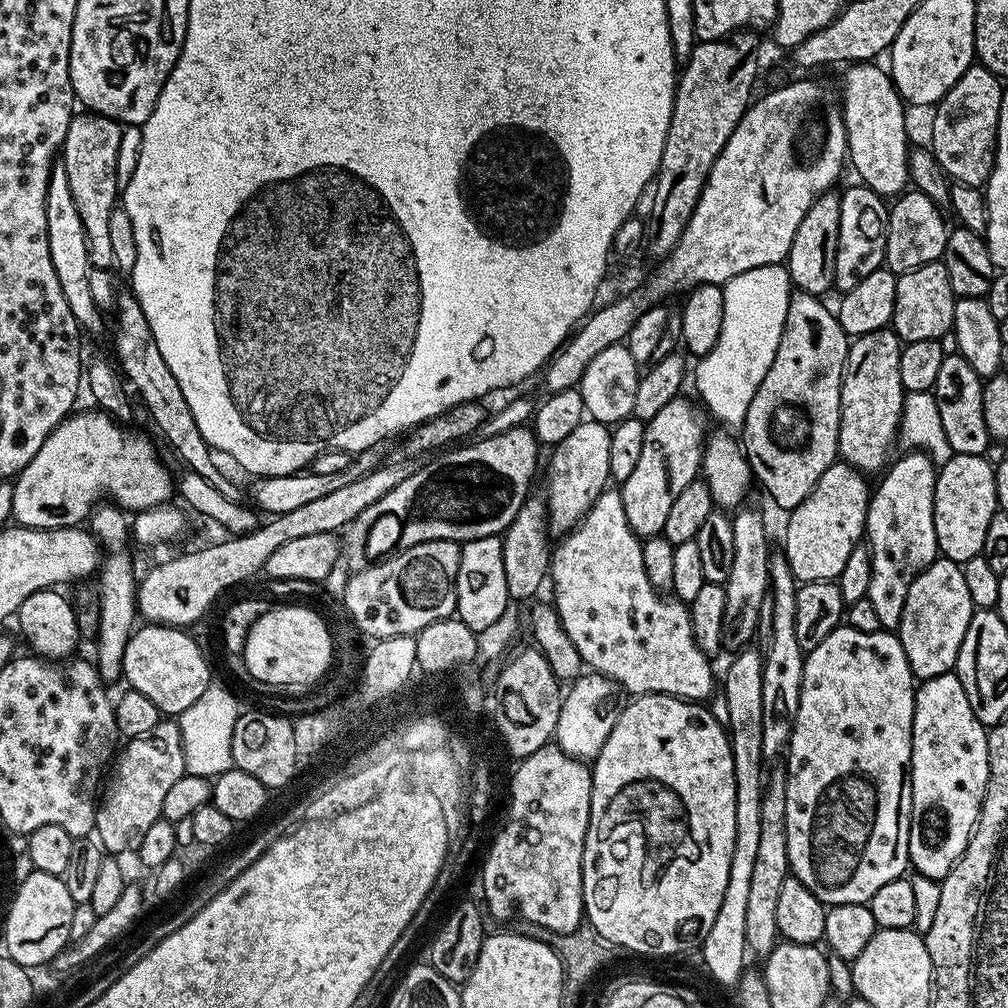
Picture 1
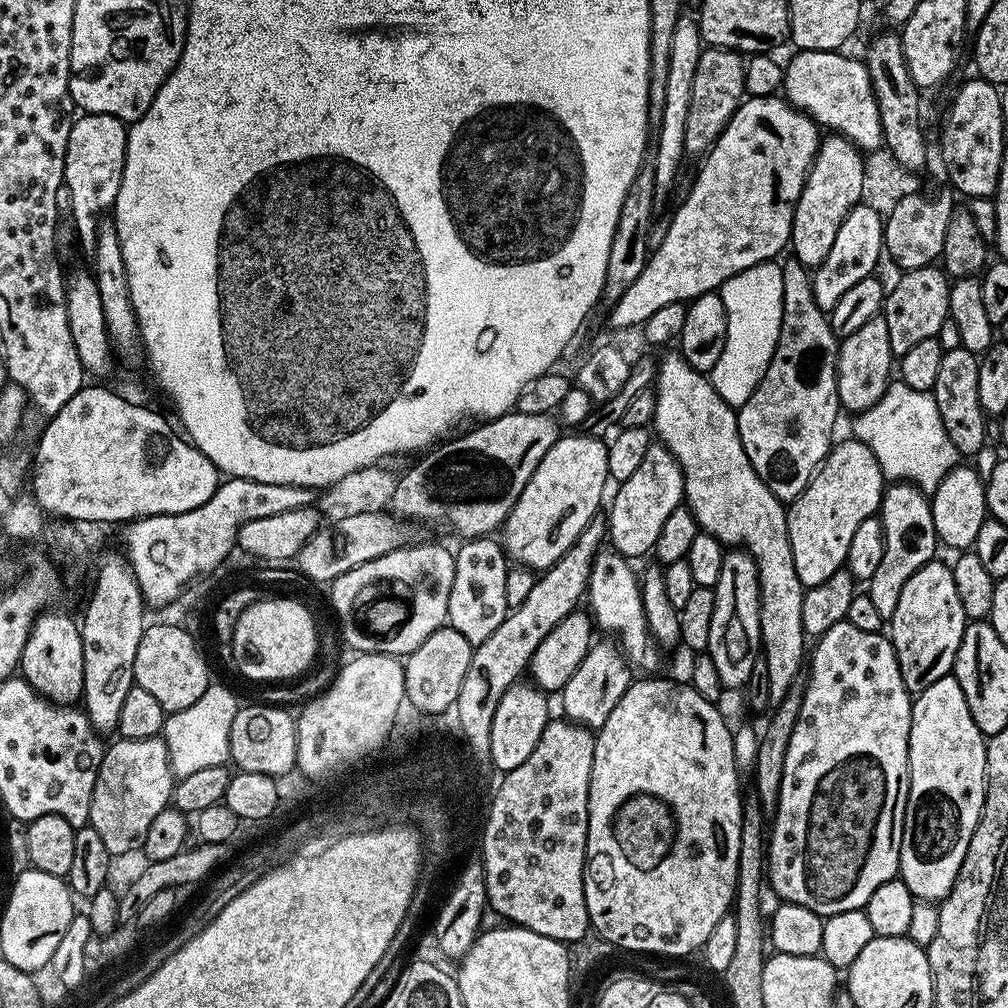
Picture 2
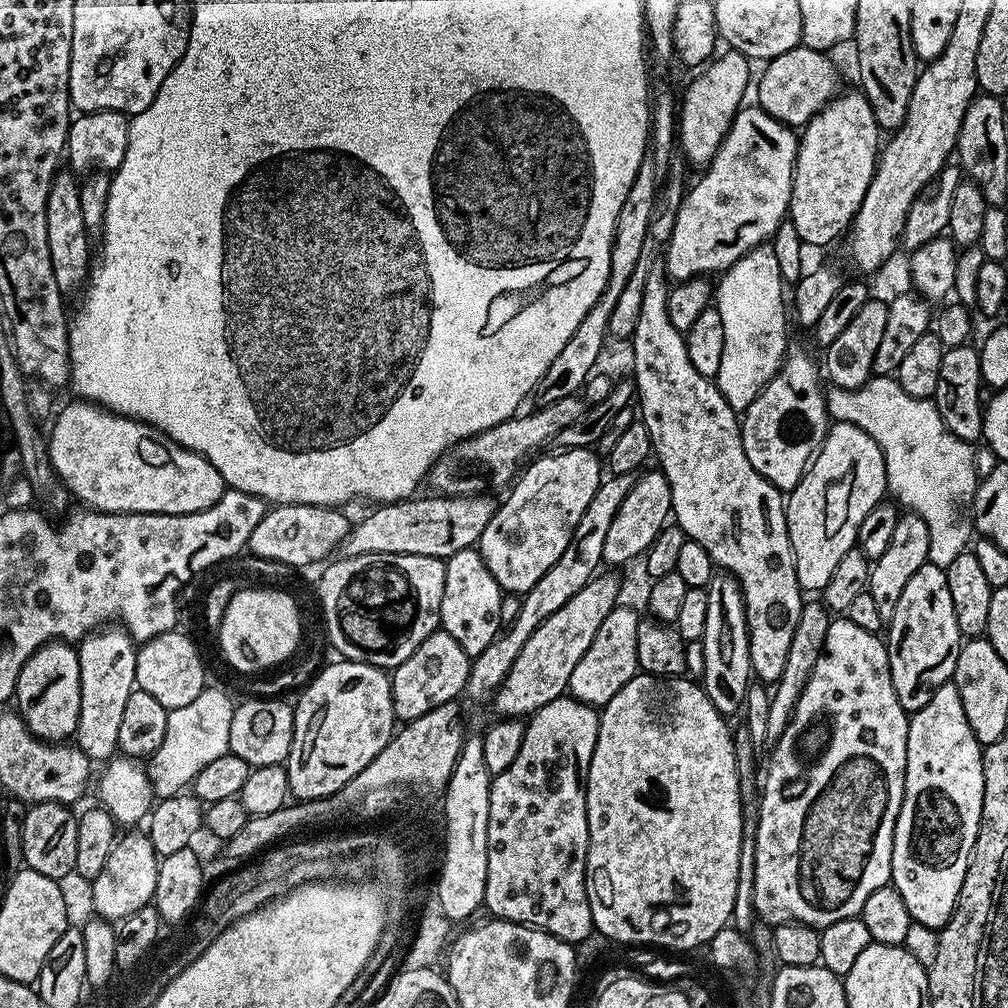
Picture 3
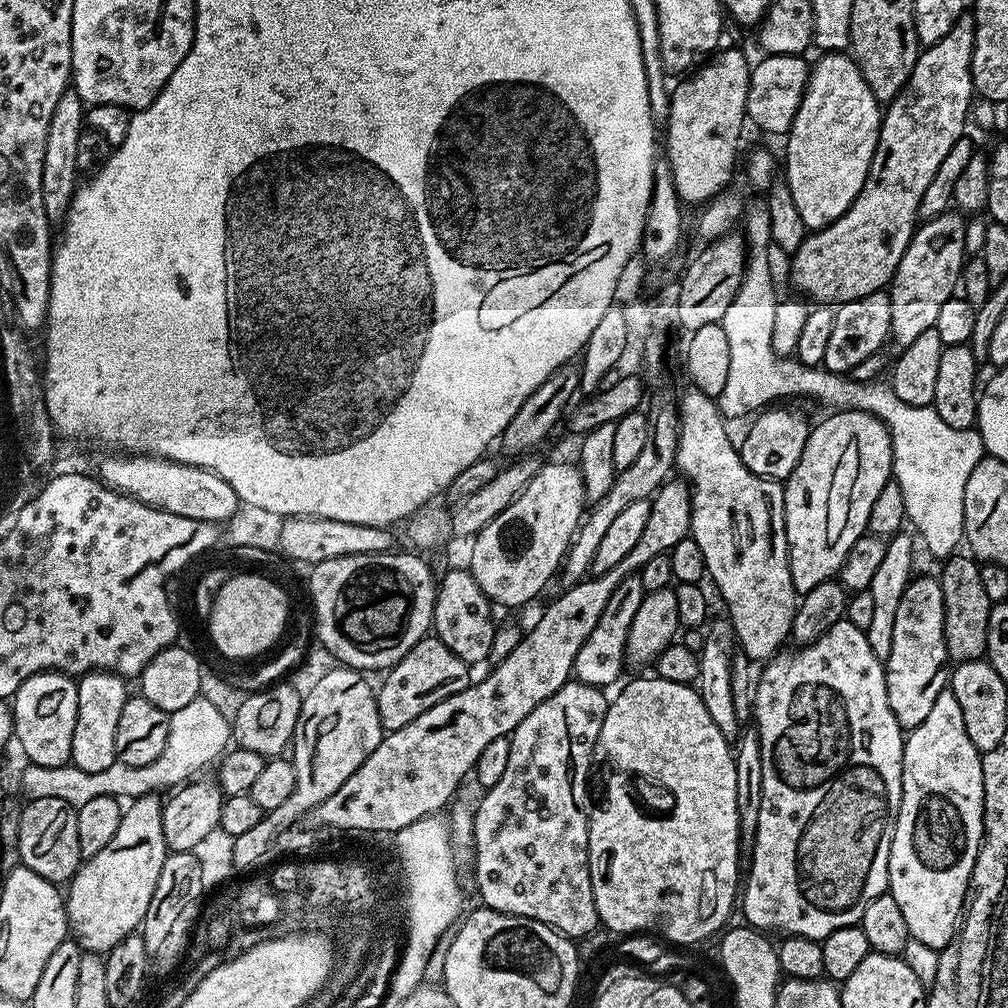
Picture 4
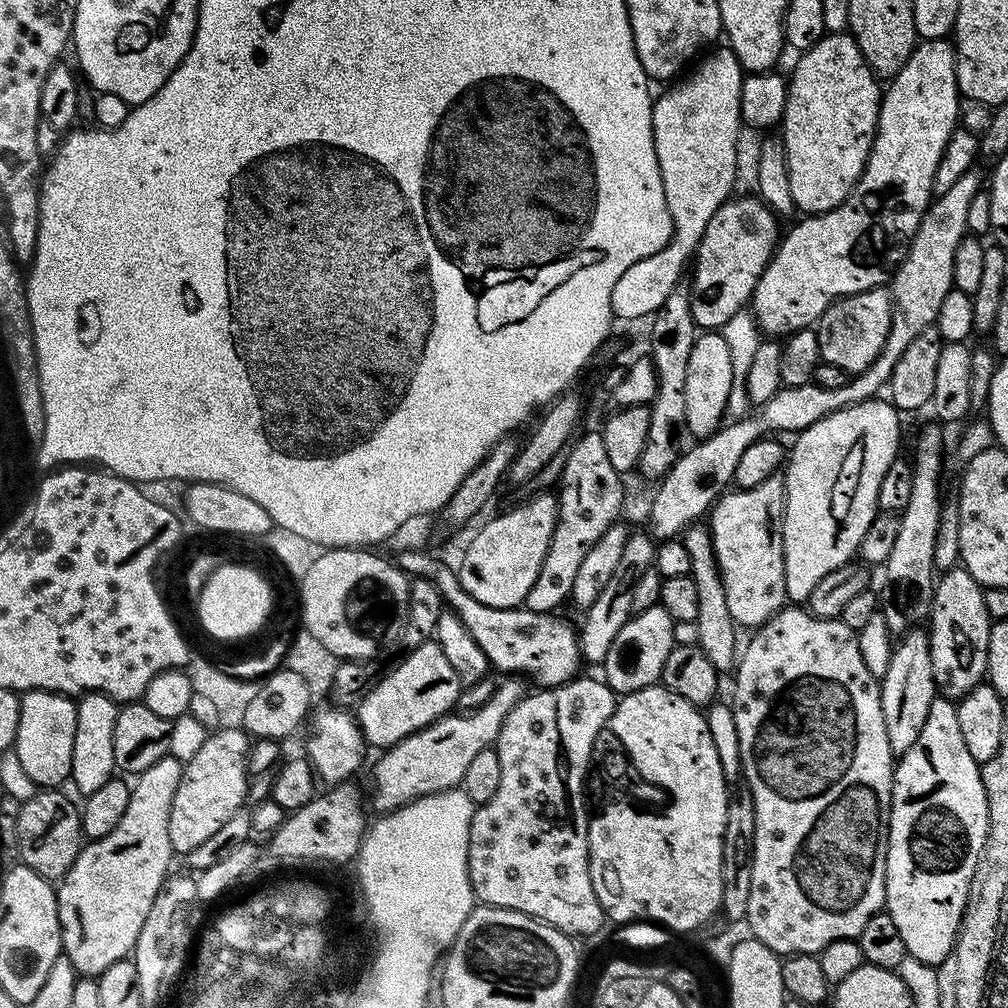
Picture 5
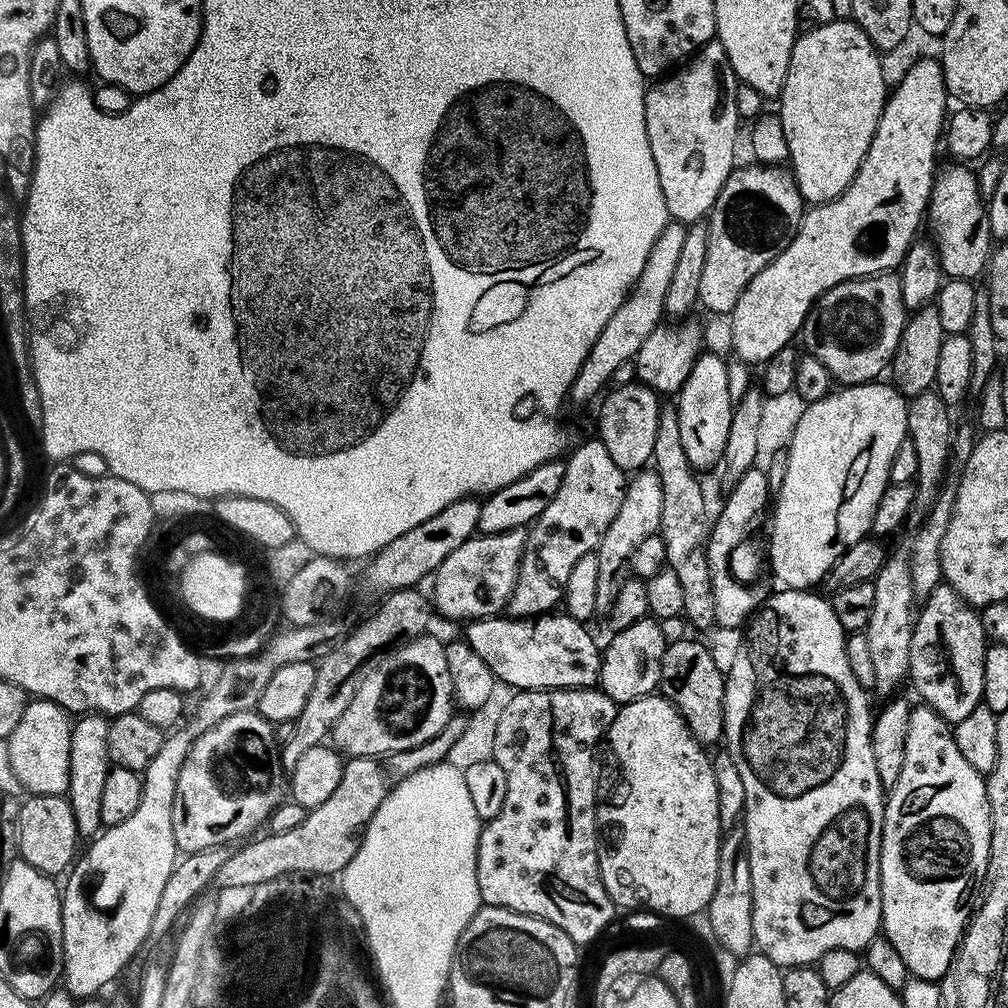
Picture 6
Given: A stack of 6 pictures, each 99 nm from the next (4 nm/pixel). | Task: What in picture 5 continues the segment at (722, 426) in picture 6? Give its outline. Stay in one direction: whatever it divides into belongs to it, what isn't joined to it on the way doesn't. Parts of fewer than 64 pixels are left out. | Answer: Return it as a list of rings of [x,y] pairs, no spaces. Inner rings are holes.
[[[716,330],[697,335],[690,350],[690,366],[686,366],[686,428],[689,433],[693,432],[696,438],[703,438],[721,427],[731,385],[730,346],[726,346],[724,335]]]

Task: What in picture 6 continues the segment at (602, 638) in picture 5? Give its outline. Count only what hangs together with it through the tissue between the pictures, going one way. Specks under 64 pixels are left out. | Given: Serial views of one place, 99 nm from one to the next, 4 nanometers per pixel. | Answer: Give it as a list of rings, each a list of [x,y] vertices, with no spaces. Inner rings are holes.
[[[641,470],[627,481],[622,498],[622,506],[618,514],[614,514],[614,522],[610,522],[610,530],[606,530],[604,541],[600,543],[598,554],[602,559],[600,585],[598,586],[597,609],[604,610],[610,602],[615,601],[618,592],[630,578],[630,565],[639,553],[640,547],[647,540],[657,535],[662,518],[662,482],[654,470]]]

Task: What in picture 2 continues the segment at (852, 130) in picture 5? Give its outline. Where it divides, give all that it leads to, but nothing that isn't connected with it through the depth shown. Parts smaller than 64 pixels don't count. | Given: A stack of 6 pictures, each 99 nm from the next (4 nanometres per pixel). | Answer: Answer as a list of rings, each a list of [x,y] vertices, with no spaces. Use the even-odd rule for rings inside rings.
[[[828,134],[821,139],[796,203],[792,223],[790,252],[805,268],[815,270],[824,261],[826,254],[830,254],[830,246],[834,246],[834,237],[838,235],[838,226],[842,226],[842,218],[850,214],[855,204],[861,203],[863,196],[860,195],[864,192],[863,158],[861,149],[844,136]]]

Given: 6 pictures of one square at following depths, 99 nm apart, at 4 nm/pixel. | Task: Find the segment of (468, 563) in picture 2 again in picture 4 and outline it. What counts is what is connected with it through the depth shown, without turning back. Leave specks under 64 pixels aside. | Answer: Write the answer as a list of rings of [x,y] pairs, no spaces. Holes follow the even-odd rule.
[[[452,566],[440,579],[436,589],[436,605],[432,615],[434,635],[470,666],[485,663],[496,633],[497,621],[492,620],[492,611],[494,608],[488,595],[480,589],[478,582],[474,582],[471,571],[467,567]]]

